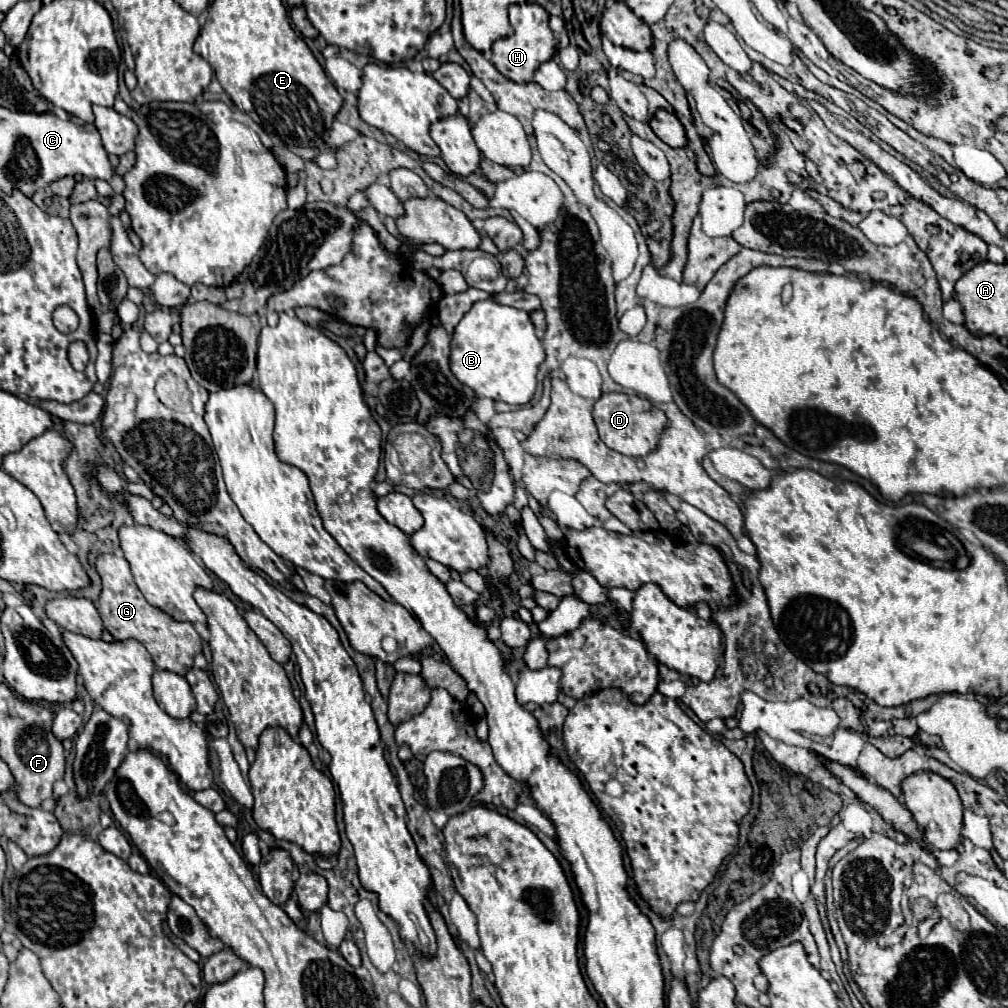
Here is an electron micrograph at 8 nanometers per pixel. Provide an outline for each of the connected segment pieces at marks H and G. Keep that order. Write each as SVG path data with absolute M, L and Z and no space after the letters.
M513 4L509 6L509 20L513 26L513 34L507 38L499 38L493 44L493 56L491 64L509 80L513 82L531 82L533 72L539 68L539 64L553 58L557 40L553 38L553 32L549 30L549 14L539 4Z
M105 554L97 558L95 568L103 580L103 590L97 600L97 608L103 618L105 628L113 634L113 638L115 640L127 640L127 638L139 640L149 650L157 668L171 670L183 676L193 666L193 656L201 652L201 636L195 632L195 628L189 622L177 622L167 612L153 608L145 600L141 590L135 586L125 558L119 558L115 554Z

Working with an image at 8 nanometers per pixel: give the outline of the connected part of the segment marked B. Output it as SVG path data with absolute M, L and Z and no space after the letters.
M483 300L475 302L473 308L461 318L461 322L455 326L451 336L451 354L449 354L449 366L455 378L473 388L475 396L479 398L491 398L491 400L503 400L507 404L525 404L531 400L535 392L535 374L537 366L545 360L545 352L541 346L541 340L535 336L535 328L529 320L529 314L517 308L501 306L495 300Z

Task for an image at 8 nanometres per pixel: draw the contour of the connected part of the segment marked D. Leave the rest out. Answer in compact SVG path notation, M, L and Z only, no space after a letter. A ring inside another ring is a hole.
M623 392L603 394L593 406L593 420L597 424L599 438L611 450L625 456L647 456L649 452L657 450L661 432L667 428L667 416L661 408L651 404L647 398Z

